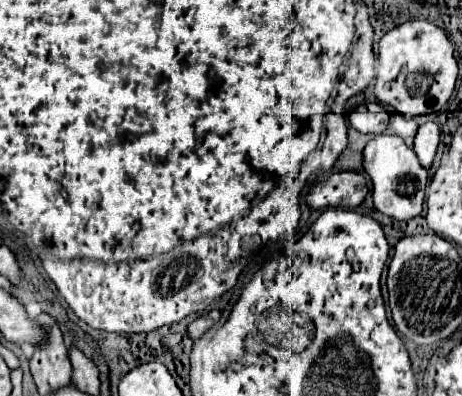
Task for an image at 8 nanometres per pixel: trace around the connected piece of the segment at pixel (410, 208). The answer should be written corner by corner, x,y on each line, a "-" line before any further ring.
377,135
371,139
363,149
363,169
373,183
373,203
377,211
397,221
407,221
421,213
427,187
427,171
419,165
415,151
409,149
401,137

